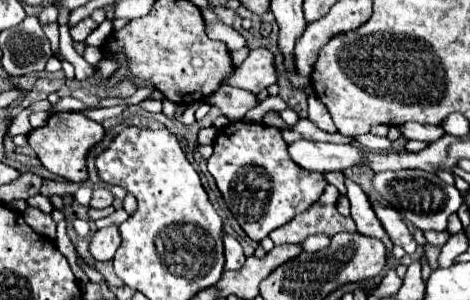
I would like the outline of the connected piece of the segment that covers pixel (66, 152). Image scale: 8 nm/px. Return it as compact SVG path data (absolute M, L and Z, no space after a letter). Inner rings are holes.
M70 111L70 113L52 113L44 127L34 129L28 135L30 147L38 155L40 163L50 173L54 173L54 175L58 175L66 181L74 181L74 183L82 183L82 181L88 179L86 155L102 139L104 139L104 127L100 123L94 123L94 121L86 119L82 113L74 113L74 111Z

